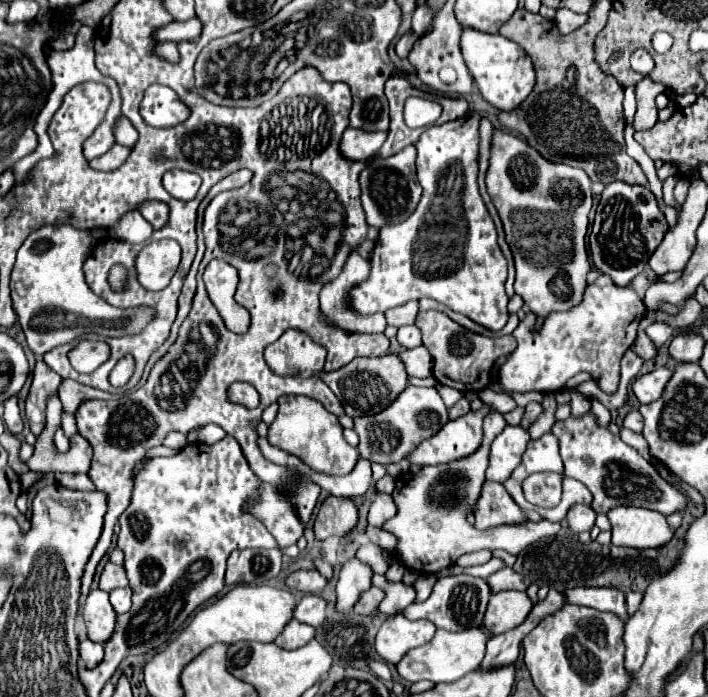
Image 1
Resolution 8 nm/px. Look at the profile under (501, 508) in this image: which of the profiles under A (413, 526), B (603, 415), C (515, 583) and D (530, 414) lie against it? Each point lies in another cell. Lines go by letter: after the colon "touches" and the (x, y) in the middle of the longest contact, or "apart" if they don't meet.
A: touches (499, 525)
B: apart
C: apart
D: apart

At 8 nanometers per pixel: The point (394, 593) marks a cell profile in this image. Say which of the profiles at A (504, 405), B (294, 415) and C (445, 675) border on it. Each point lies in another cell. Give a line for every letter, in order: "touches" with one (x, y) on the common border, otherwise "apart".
A: apart
B: apart
C: apart

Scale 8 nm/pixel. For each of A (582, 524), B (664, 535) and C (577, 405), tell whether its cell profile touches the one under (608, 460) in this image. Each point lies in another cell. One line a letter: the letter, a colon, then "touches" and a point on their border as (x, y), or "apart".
A: touches (593, 509)
B: touches (640, 507)
C: touches (582, 414)

